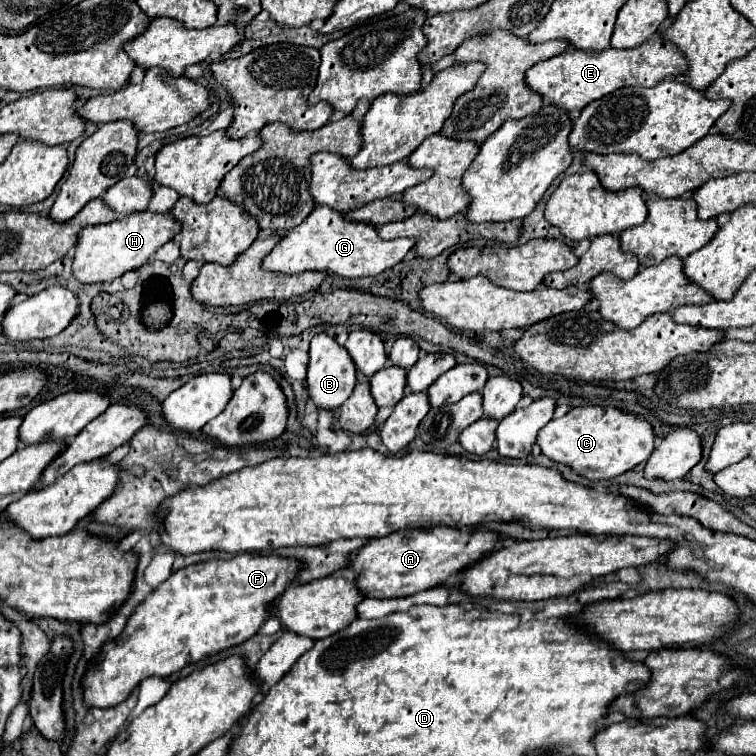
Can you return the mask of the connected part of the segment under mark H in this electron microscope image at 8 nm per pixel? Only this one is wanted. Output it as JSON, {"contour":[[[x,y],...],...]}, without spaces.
{"contour":[[[152,211],[132,213],[106,225],[86,227],[78,233],[78,243],[74,247],[72,275],[84,285],[108,283],[116,277],[122,277],[128,271],[140,269],[144,263],[150,261],[150,257],[158,251],[158,247],[170,241],[178,231],[180,231],[180,225],[170,213],[158,215]]]}

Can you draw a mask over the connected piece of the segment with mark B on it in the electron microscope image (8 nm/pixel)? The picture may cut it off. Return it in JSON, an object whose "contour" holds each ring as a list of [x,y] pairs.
{"contour":[[[320,333],[310,341],[310,363],[308,363],[308,375],[306,375],[306,389],[310,395],[310,401],[318,409],[338,409],[354,391],[356,387],[356,367],[346,353],[344,347],[336,343],[334,337]]]}

